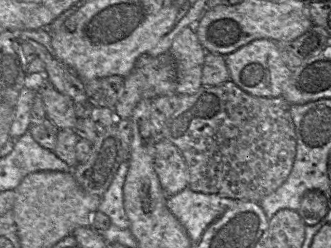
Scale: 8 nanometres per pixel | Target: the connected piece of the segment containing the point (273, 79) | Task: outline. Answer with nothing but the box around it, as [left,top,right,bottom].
[225,39,292,97]

